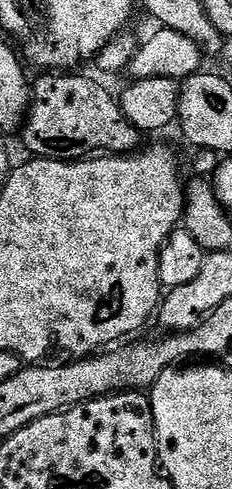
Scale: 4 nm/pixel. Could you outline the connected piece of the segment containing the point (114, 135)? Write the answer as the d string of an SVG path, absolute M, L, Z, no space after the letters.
M48 72L39 76L33 81L31 89L31 104L30 109L27 112L27 117L23 123L22 135L24 134L24 144L31 151L30 154L41 159L52 160L65 160L67 162L73 162L76 160L85 160L93 157L95 154L130 154L135 151L143 143L143 133L136 130L136 126L132 126L132 122L128 122L128 118L124 118L124 110L121 103L105 88L102 84L97 84L90 76L74 76L78 74L69 74L66 72Z

